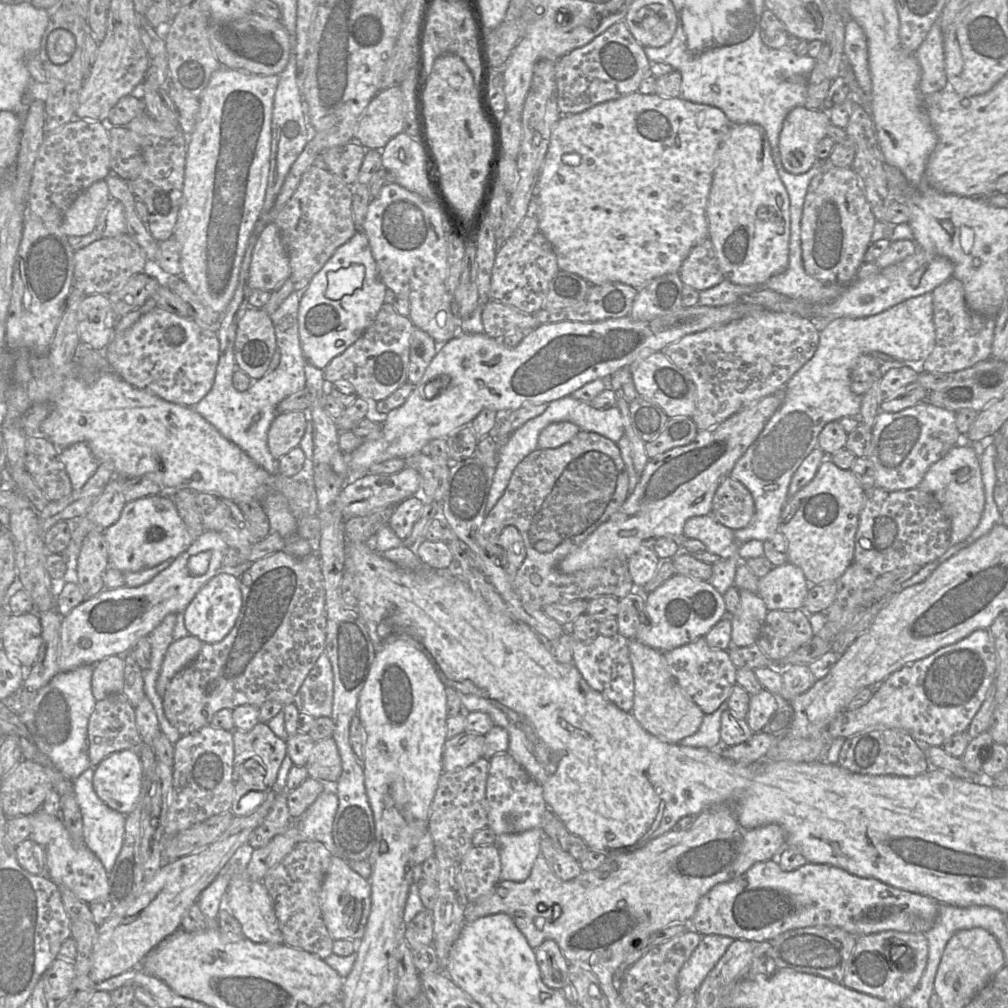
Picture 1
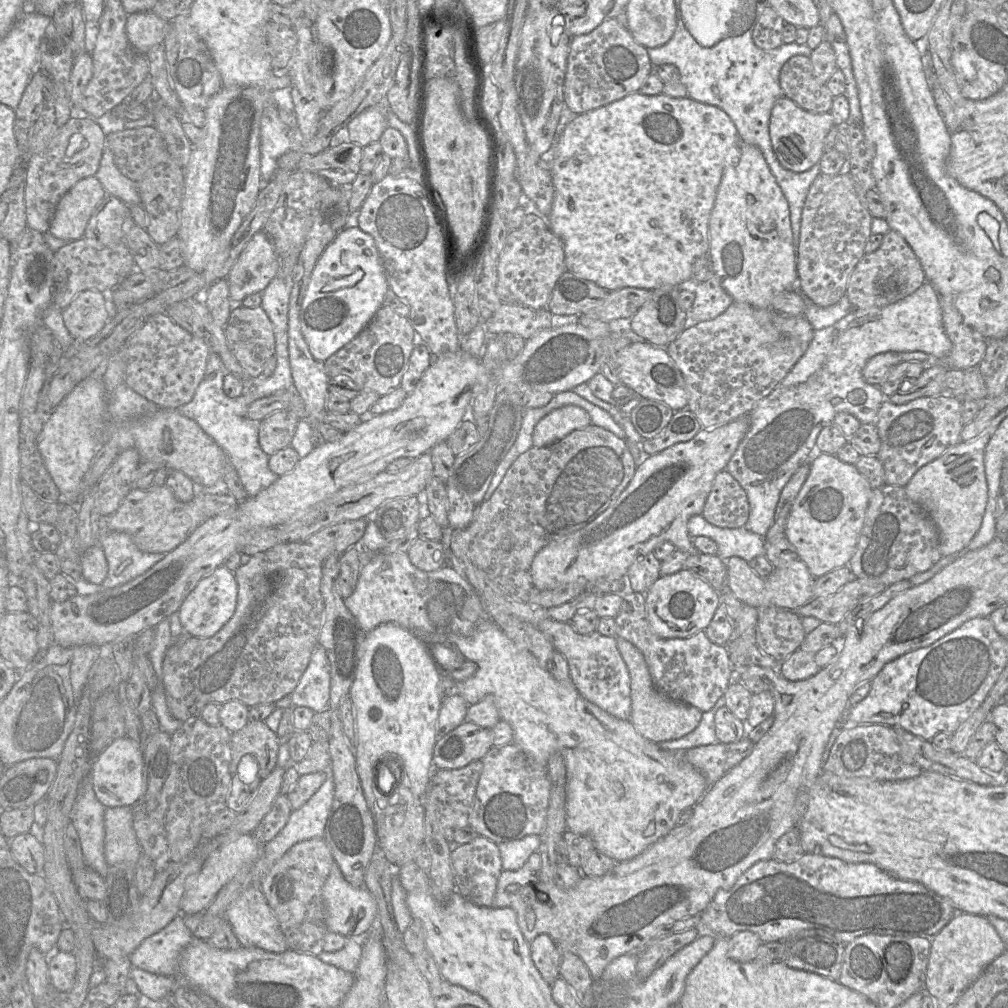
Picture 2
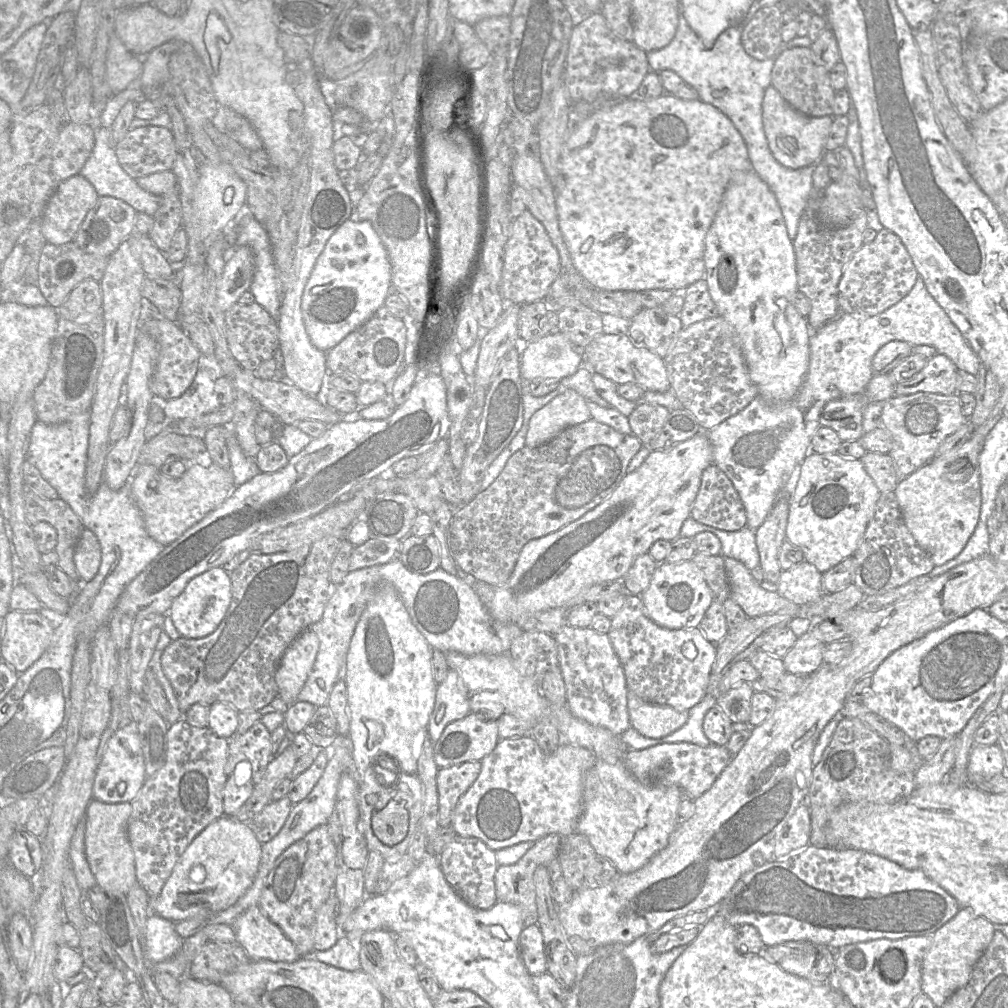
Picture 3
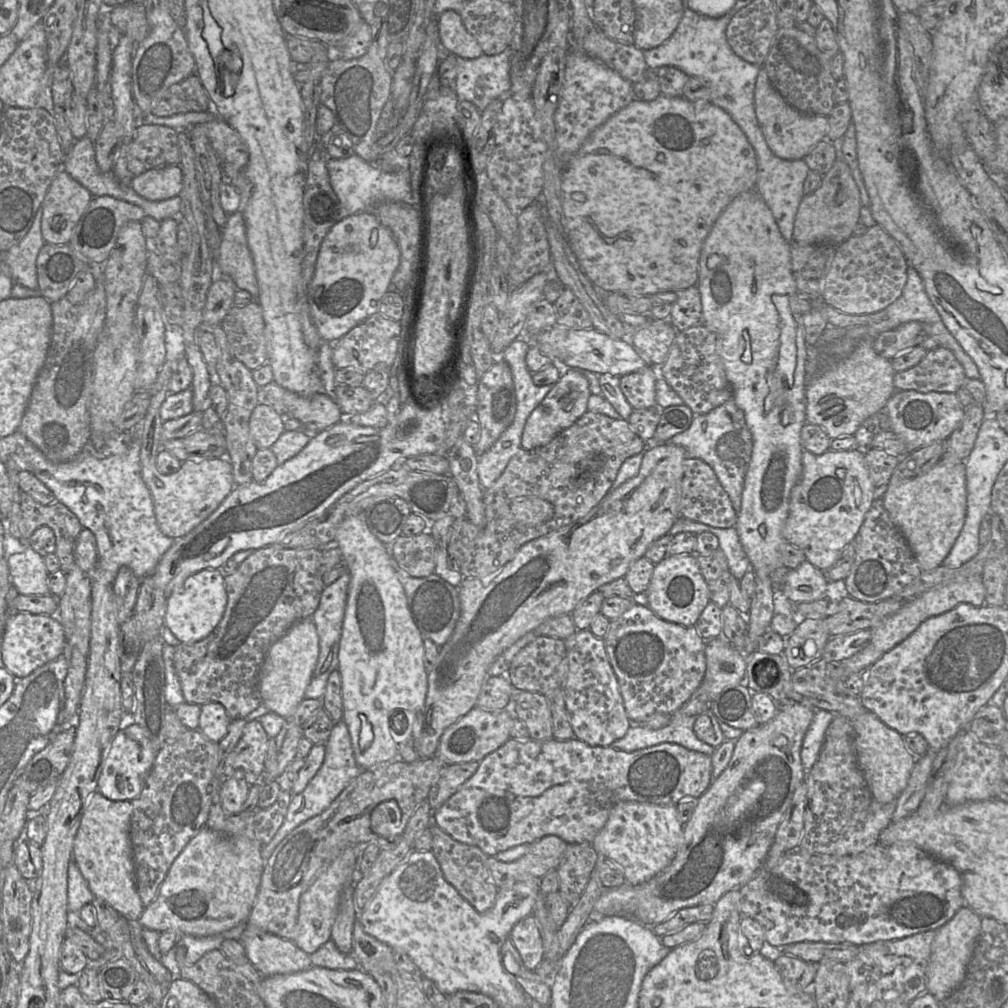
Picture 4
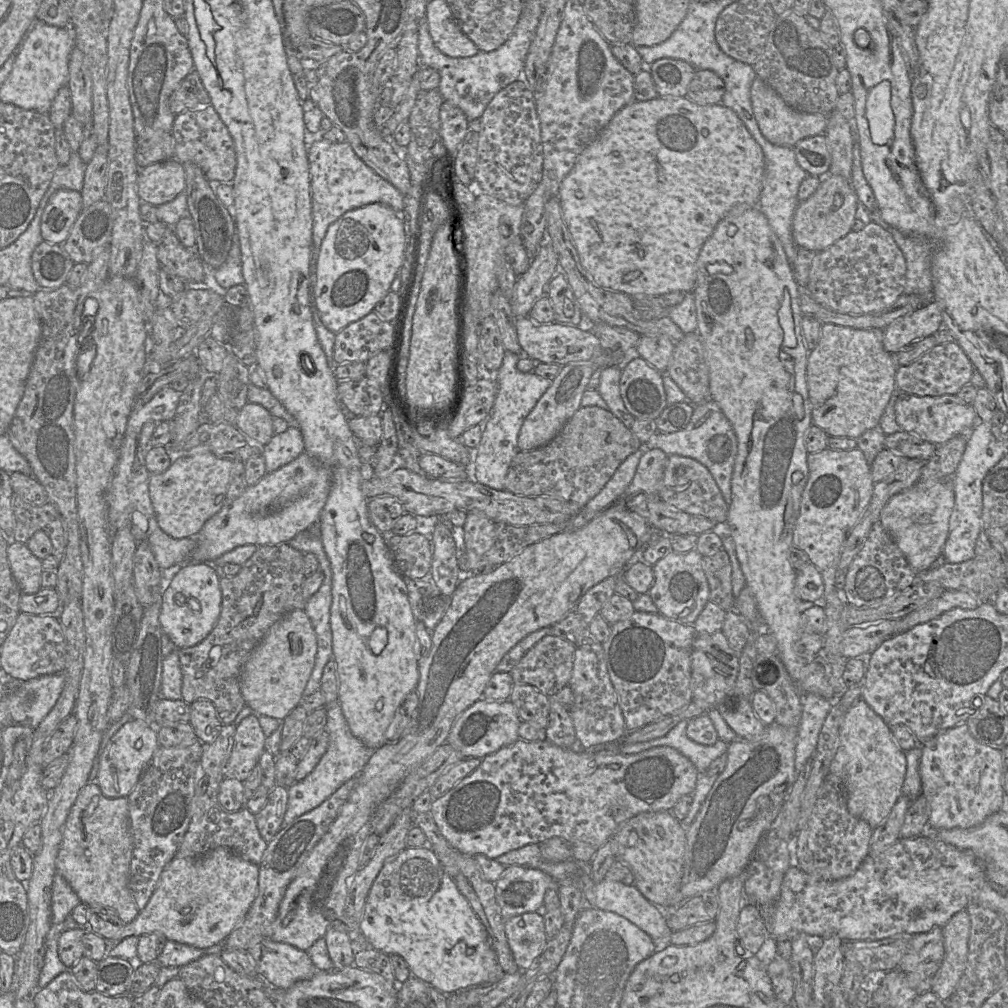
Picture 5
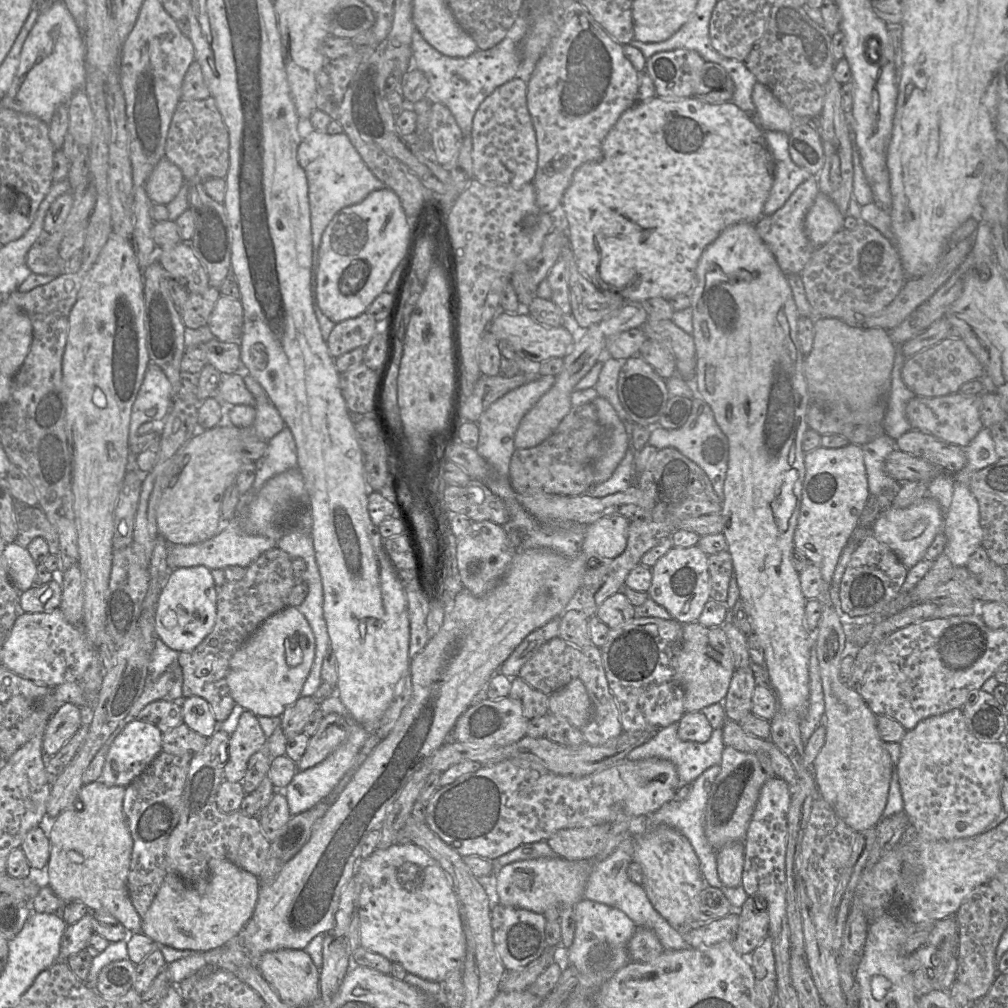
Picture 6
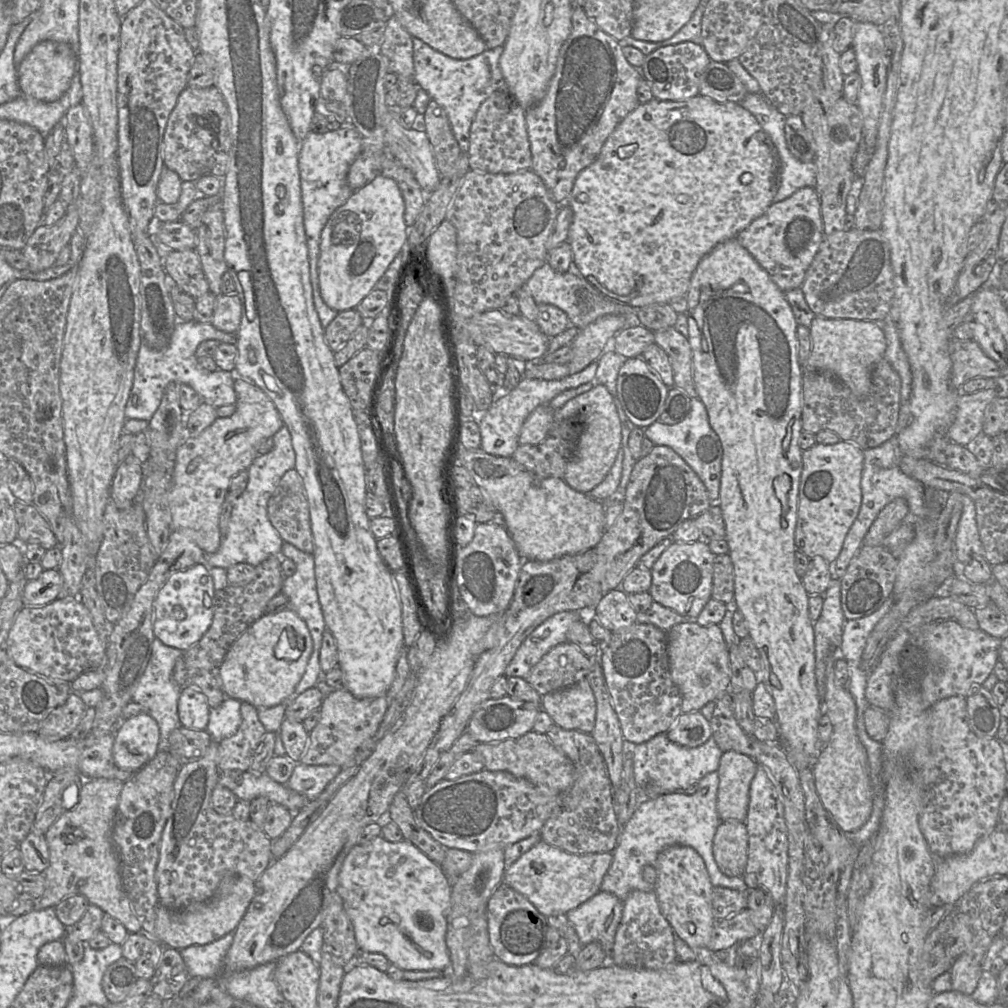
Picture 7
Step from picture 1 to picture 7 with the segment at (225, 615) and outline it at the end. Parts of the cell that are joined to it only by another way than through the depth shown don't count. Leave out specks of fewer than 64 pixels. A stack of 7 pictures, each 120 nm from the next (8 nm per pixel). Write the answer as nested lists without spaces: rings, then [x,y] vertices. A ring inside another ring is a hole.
[[[203,564],[172,574],[154,601],[153,631],[163,644],[186,651],[210,628],[214,616],[213,579]]]

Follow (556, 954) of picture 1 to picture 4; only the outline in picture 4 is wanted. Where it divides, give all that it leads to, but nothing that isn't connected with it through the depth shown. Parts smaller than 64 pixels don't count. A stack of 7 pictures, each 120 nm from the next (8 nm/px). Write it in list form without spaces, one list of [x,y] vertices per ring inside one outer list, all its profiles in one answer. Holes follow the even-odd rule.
[[[529,915],[517,922],[513,926],[509,937],[526,968],[535,971],[543,960],[544,950],[534,916]]]

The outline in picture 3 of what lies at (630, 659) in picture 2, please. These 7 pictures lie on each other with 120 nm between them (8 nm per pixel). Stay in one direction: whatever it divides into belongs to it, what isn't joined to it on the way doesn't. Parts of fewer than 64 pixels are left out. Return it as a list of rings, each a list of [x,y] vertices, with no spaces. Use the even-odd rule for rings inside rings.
[[[627,693],[630,726],[641,735],[659,739],[680,729],[688,720],[688,712],[676,711],[667,705],[655,705]]]

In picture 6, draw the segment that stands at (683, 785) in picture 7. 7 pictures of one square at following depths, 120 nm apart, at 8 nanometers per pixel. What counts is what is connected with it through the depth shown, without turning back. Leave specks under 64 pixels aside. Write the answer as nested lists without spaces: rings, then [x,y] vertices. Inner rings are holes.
[[[673,723],[656,732],[656,734],[643,745],[633,749],[627,759],[631,761],[648,758],[668,760],[676,767],[680,785],[691,784],[703,772],[714,765],[720,765],[722,753],[725,748],[722,730],[714,729],[710,739],[705,743],[683,741],[678,736],[678,723]]]

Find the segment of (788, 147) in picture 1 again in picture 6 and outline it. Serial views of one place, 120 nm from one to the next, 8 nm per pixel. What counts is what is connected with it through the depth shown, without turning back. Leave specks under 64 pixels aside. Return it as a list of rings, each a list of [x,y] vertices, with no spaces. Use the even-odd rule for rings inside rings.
[[[756,82],[752,92],[752,102],[757,109],[757,117],[761,127],[765,131],[776,131],[790,134],[800,122],[812,122],[812,120],[800,120],[794,117],[773,95],[771,90]]]

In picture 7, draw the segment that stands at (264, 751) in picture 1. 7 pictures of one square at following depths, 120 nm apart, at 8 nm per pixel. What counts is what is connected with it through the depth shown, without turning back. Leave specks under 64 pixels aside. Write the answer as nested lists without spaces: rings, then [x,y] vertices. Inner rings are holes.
[[[241,702],[242,722],[237,732],[218,745],[219,770],[249,771],[253,754],[267,732],[258,718],[257,708]]]

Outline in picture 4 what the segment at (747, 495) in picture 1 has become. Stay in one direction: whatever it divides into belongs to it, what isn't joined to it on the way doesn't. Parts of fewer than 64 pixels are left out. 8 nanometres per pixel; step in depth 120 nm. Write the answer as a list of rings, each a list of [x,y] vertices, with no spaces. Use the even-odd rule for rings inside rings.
[[[688,457],[684,461],[680,514],[683,518],[715,528],[732,528],[737,523],[738,513],[729,495],[719,482],[715,471],[701,459]]]

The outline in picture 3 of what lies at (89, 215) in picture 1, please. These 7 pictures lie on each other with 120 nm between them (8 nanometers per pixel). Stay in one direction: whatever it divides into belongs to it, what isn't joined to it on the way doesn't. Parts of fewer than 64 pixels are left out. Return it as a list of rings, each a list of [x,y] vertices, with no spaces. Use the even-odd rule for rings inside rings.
[[[80,174],[61,182],[40,218],[40,229],[46,242],[61,245],[73,241],[98,198],[93,185]]]

